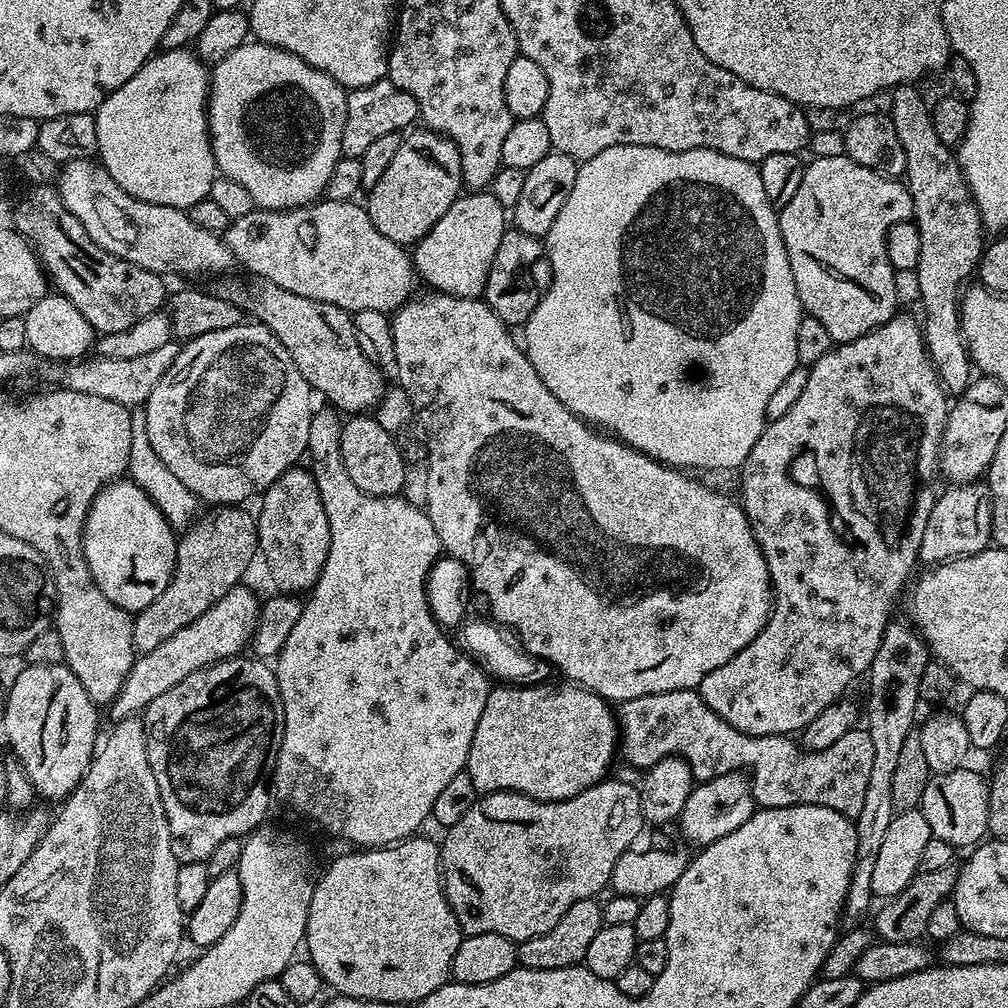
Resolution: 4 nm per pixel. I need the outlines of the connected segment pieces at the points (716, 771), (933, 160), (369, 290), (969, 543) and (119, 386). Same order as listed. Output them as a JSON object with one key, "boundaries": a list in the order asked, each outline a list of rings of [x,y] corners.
{"boundaries":[[[[691,688],[619,701],[618,727],[618,752],[630,767],[647,770],[664,758],[680,756],[689,764],[696,782],[743,772],[752,781],[752,796],[760,808],[826,806],[838,814],[855,818],[862,810],[874,763],[874,745],[863,727],[857,726],[842,734],[842,738],[838,738],[834,746],[826,746],[826,750],[805,751],[804,756],[796,760],[795,739],[751,736],[734,730],[730,722],[718,718],[718,714],[706,706],[699,691]]],[[[911,83],[900,84],[891,89],[892,110],[889,116],[894,124],[894,130],[897,131],[898,140],[902,143],[902,150],[905,151],[907,170],[904,178],[912,198],[914,223],[922,238],[922,254],[918,254],[918,266],[915,272],[918,274],[920,291],[918,304],[919,307],[924,307],[924,320],[922,316],[924,344],[928,348],[929,356],[932,357],[936,373],[940,375],[940,383],[949,393],[959,394],[965,392],[974,379],[974,365],[968,354],[960,325],[960,298],[966,285],[971,281],[968,279],[971,276],[973,279],[977,271],[980,255],[984,252],[986,243],[986,229],[980,221],[980,211],[973,201],[972,192],[961,173],[959,159],[953,149],[948,148],[936,134],[931,105],[928,102],[926,104],[923,94],[916,87],[918,86]]],[[[324,198],[307,204],[305,208],[290,208],[282,212],[254,210],[235,217],[222,234],[222,239],[232,251],[232,259],[237,265],[241,264],[261,281],[290,290],[290,294],[330,302],[330,306],[338,306],[349,314],[362,310],[391,314],[414,295],[412,287],[418,284],[418,275],[413,267],[413,257],[401,245],[390,242],[386,234],[378,234],[374,222],[370,222],[367,207],[356,203],[355,199]]],[[[987,483],[952,484],[949,489],[937,495],[934,506],[930,510],[930,518],[926,521],[926,531],[922,534],[922,546],[918,557],[924,566],[939,564],[946,560],[955,560],[958,556],[967,556],[971,552],[981,552],[993,543],[992,539],[992,495]]],[[[173,342],[138,358],[106,358],[102,355],[97,355],[96,360],[81,358],[65,367],[68,369],[64,372],[62,384],[78,394],[95,394],[97,398],[110,398],[110,402],[143,406],[150,398],[150,390],[154,390],[154,386],[158,386],[158,378],[170,370],[180,350],[181,345]]]]}

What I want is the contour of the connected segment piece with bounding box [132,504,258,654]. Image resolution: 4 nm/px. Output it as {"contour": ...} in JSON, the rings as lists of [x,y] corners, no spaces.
{"contour":[[[235,504],[212,506],[207,509],[208,513],[205,516],[203,513],[183,529],[182,535],[176,542],[174,574],[170,578],[166,590],[162,590],[162,594],[158,594],[158,598],[154,598],[154,602],[150,602],[150,606],[135,613],[132,622],[132,646],[137,653],[143,654],[154,650],[154,646],[162,646],[162,642],[166,642],[166,638],[170,638],[172,634],[178,634],[178,630],[190,626],[190,622],[194,622],[202,614],[206,614],[206,610],[210,610],[210,606],[214,606],[214,602],[218,602],[218,598],[222,598],[222,594],[226,594],[243,581],[240,579],[247,574],[252,559],[257,559],[258,556],[256,516],[248,513],[246,509],[247,507]]]}

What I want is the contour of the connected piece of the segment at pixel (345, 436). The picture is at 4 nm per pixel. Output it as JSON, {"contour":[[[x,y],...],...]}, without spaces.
{"contour":[[[356,414],[343,421],[340,453],[344,469],[350,482],[368,496],[394,496],[405,491],[404,456],[392,436],[395,435],[368,414]]]}

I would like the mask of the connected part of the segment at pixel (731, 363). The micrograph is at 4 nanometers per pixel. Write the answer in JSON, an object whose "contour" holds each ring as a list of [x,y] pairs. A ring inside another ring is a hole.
{"contour":[[[633,144],[610,146],[610,150],[602,150],[602,154],[594,154],[594,158],[585,160],[580,164],[578,178],[574,178],[574,190],[570,190],[570,198],[566,198],[566,206],[562,206],[562,210],[558,210],[558,218],[554,218],[554,226],[550,226],[546,243],[548,243],[548,260],[552,263],[552,285],[546,288],[546,291],[541,295],[534,314],[530,314],[530,318],[522,325],[522,333],[524,332],[522,347],[527,352],[534,370],[538,370],[538,378],[542,378],[542,382],[546,382],[550,394],[554,394],[554,398],[558,398],[558,402],[565,404],[581,420],[589,425],[599,426],[601,429],[609,428],[609,430],[604,430],[615,434],[628,447],[634,448],[638,452],[643,452],[644,455],[650,456],[662,464],[681,470],[696,470],[692,468],[739,469],[743,465],[745,458],[750,454],[750,450],[754,450],[754,442],[758,442],[765,423],[769,419],[768,403],[771,402],[772,395],[791,378],[792,371],[798,368],[796,361],[798,358],[797,335],[799,322],[802,317],[798,290],[794,286],[794,274],[790,274],[790,258],[786,254],[786,246],[782,242],[782,234],[780,233],[780,217],[777,209],[768,205],[766,190],[762,187],[762,174],[759,167],[753,161],[743,160],[742,158],[730,158],[718,150],[710,150],[709,148],[671,152],[670,150],[662,150],[654,146],[634,146]],[[719,304],[724,308],[732,308],[737,304],[740,308],[748,309],[733,324],[728,324],[727,310],[720,308],[716,312],[716,307]]]}

